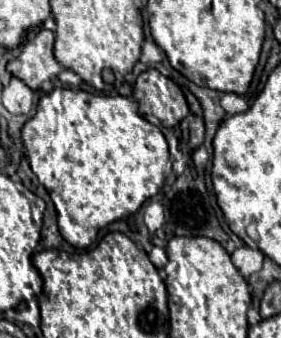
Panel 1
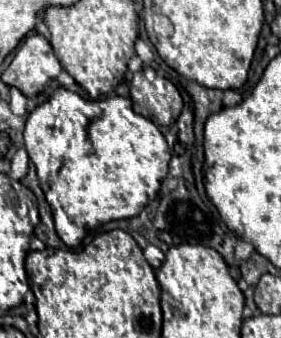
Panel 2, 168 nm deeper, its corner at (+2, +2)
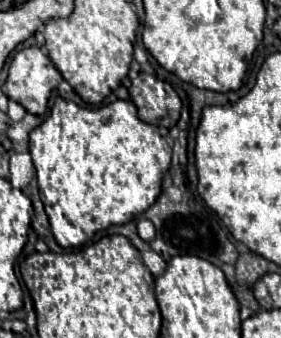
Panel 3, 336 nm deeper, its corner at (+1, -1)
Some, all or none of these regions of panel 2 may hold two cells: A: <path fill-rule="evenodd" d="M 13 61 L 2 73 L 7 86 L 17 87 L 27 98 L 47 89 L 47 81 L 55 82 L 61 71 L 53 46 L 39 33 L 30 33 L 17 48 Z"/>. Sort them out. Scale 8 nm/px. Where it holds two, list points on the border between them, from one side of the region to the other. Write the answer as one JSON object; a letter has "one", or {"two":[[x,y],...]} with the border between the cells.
{"A":"one"}

